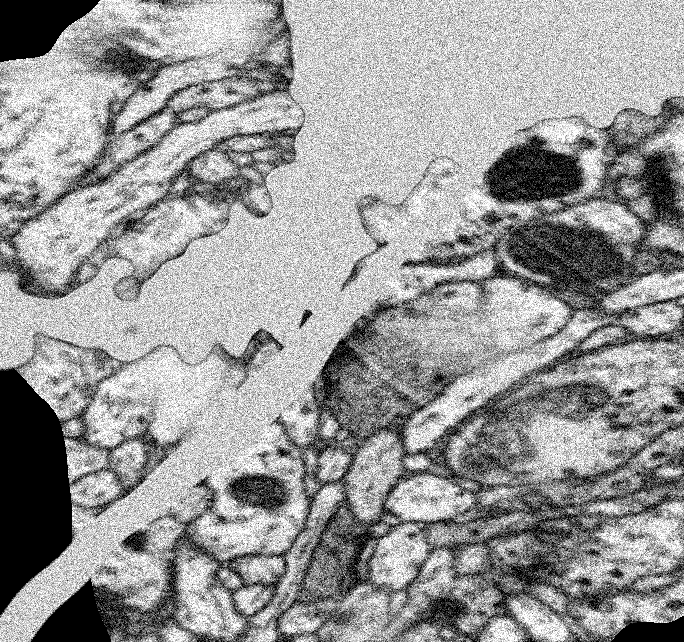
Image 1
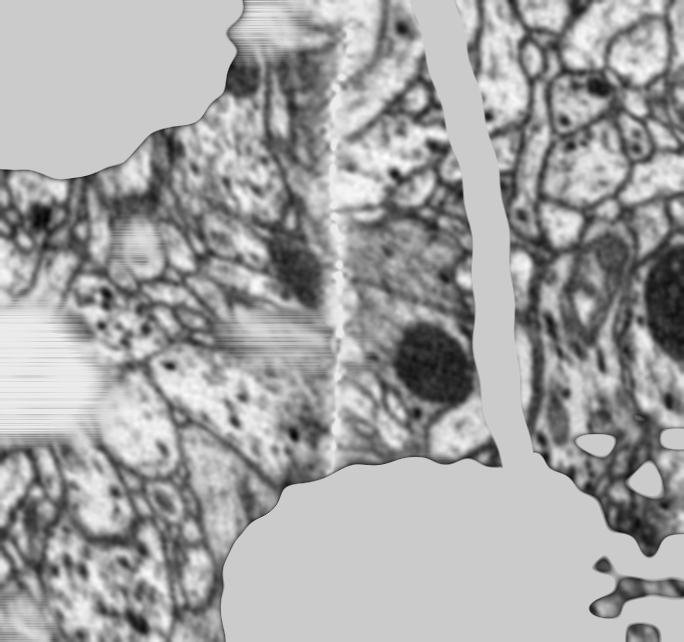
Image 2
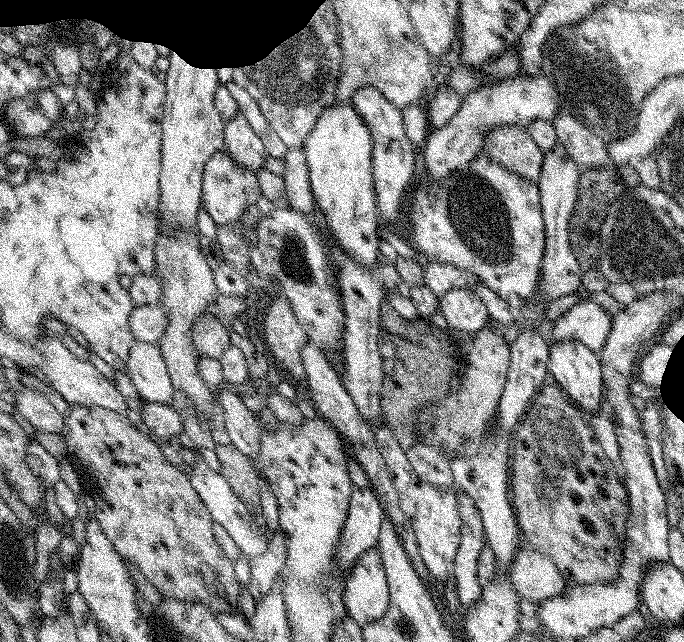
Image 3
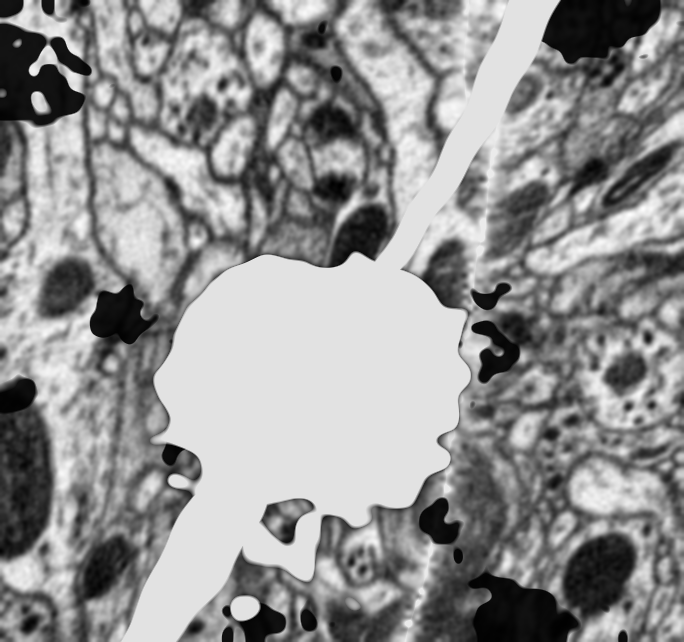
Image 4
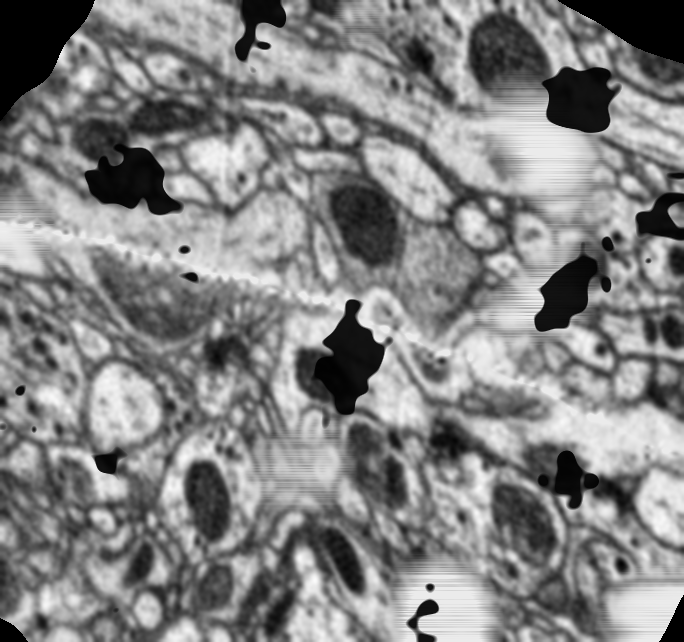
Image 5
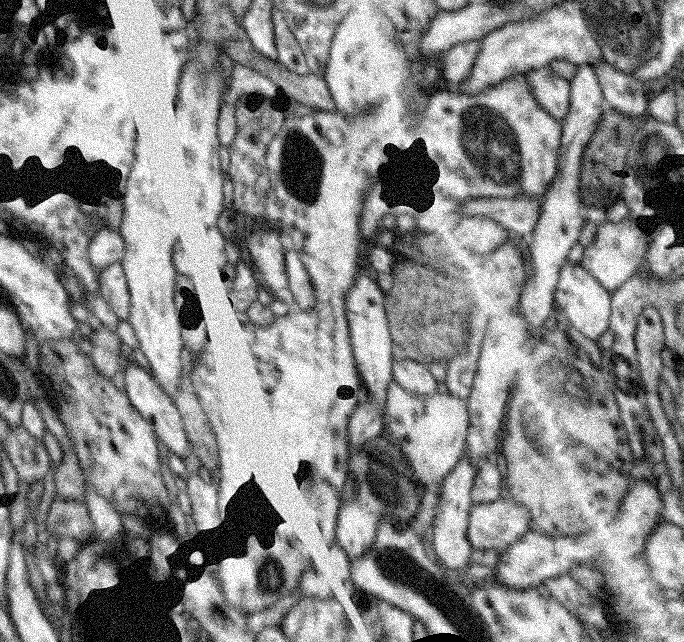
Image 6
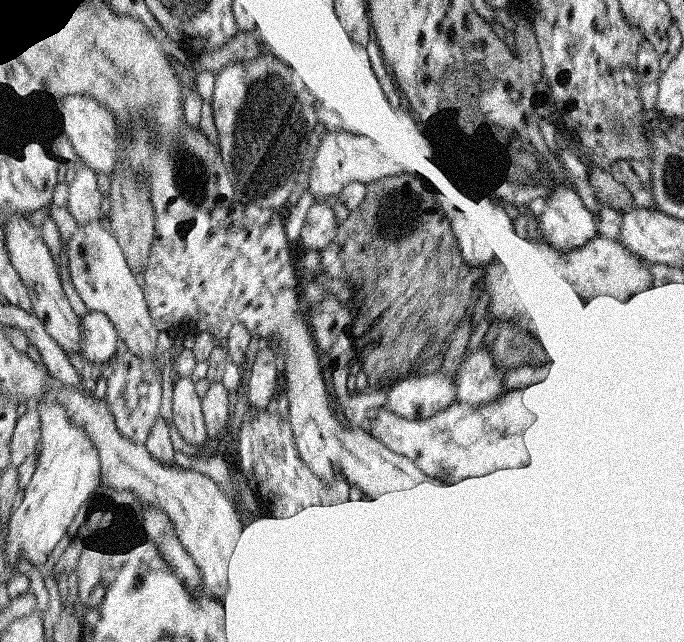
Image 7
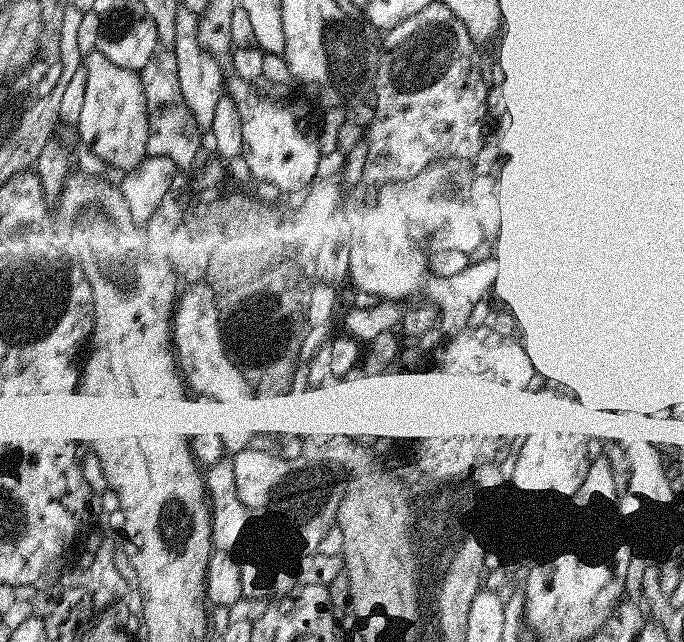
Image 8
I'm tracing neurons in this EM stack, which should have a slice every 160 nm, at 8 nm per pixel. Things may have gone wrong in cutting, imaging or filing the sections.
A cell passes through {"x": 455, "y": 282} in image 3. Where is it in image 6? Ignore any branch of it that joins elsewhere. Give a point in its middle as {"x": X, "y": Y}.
{"x": 521, "y": 214}

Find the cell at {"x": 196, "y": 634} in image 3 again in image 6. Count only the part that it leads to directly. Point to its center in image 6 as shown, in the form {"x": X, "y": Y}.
{"x": 202, "y": 599}

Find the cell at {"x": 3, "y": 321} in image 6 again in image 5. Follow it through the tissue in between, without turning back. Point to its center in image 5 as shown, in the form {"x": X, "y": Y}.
{"x": 150, "y": 615}

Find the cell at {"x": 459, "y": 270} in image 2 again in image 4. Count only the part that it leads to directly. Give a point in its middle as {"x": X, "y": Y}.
{"x": 224, "y": 206}

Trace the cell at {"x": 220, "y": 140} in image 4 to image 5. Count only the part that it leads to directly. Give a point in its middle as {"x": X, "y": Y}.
{"x": 533, "y": 237}

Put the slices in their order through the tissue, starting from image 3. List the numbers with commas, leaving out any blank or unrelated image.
3, 6, 1, 7, 2, 8, 5, 4

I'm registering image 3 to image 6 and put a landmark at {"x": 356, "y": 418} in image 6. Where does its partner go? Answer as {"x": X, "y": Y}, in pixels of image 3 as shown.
{"x": 362, "y": 496}

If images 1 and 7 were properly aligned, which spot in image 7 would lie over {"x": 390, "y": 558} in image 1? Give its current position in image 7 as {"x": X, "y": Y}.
{"x": 634, "y": 227}

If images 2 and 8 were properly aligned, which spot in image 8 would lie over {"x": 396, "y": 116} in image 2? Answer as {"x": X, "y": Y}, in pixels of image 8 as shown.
{"x": 262, "y": 71}

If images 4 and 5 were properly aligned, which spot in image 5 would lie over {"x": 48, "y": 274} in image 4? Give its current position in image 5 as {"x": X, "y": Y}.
{"x": 525, "y": 54}

